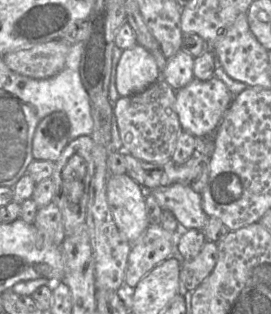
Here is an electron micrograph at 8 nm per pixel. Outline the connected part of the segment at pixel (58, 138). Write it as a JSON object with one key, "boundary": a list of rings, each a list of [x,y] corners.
{"boundary":[[[53,112],[43,118],[33,137],[35,160],[56,162],[69,143],[70,123],[64,112]]]}

